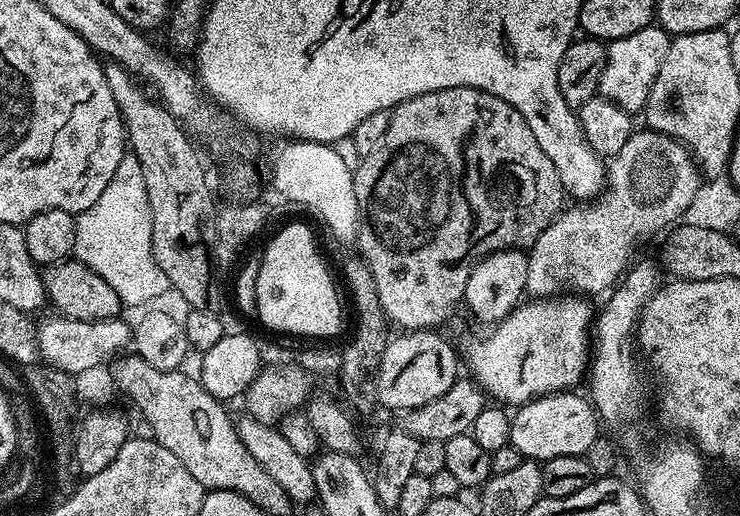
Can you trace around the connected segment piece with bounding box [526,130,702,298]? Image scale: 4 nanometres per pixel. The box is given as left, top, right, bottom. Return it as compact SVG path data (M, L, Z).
M633 131L626 146L607 161L606 187L598 199L565 207L532 243L526 274L529 297L555 297L556 288L548 280L573 284L580 294L607 293L625 275L636 247L683 217L698 193L702 173L683 144L661 132L643 131Z

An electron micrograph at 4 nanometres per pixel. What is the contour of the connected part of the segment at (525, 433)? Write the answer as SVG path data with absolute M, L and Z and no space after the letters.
M579 391L551 392L549 396L539 396L536 400L529 400L527 404L519 405L511 413L512 417L512 442L522 455L527 459L543 462L550 458L562 458L562 454L571 456L585 455L590 446L594 446L596 437L601 435L602 424L598 413L587 395L579 396Z

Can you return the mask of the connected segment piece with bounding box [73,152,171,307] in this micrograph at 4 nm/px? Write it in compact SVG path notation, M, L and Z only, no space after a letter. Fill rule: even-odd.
M131 152L125 153L122 162L118 164L113 178L102 195L90 209L75 217L75 246L73 255L88 268L94 270L99 277L110 283L118 294L121 303L125 305L144 306L148 301L171 289L169 279L162 268L154 261L153 256L153 220L150 214L149 198L146 193L146 180L140 161Z

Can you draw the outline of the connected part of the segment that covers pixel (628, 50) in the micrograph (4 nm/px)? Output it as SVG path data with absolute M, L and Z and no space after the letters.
M659 26L634 30L634 34L626 34L626 38L611 41L608 44L606 70L602 70L599 95L622 106L622 110L633 114L643 113L654 86L654 78L658 78L658 70L662 70L662 62L666 62L666 50L670 50L672 41L673 37Z

